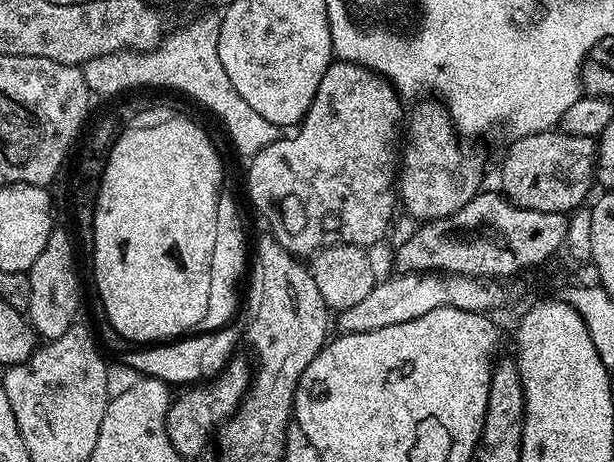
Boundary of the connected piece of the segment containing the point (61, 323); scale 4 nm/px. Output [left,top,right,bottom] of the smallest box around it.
[27,229,81,340]

